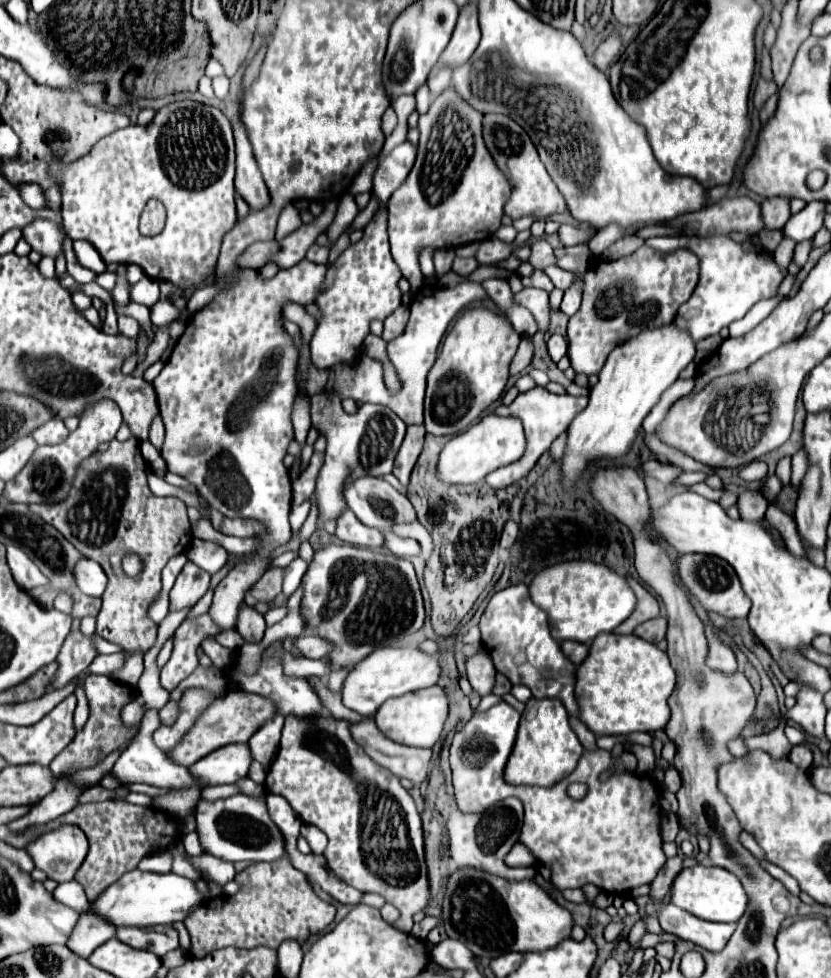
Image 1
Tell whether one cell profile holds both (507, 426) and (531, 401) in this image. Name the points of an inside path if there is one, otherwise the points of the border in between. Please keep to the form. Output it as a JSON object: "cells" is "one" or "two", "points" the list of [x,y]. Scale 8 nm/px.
{"cells":"two","points":[[484,480],[491,471],[521,460],[527,446],[521,420],[494,414],[492,410]]}

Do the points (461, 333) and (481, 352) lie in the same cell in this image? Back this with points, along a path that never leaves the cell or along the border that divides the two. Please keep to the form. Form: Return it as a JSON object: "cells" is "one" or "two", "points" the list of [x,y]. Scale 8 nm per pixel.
{"cells":"one","points":[[471,342]]}

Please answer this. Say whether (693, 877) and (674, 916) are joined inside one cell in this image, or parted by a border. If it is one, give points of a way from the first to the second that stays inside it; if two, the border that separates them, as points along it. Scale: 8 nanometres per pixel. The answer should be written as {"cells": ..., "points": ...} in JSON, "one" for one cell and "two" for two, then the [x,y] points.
{"cells":"two","points":[[671,903],[705,921],[737,923]]}

